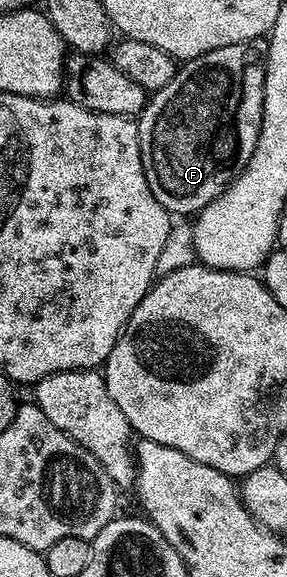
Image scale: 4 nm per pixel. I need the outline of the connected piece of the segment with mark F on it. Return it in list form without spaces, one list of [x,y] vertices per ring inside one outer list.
[[[243,42],[242,44],[230,44],[226,48],[214,48],[197,58],[189,58],[177,69],[174,80],[166,84],[166,88],[155,91],[145,101],[144,109],[138,115],[138,125],[140,127],[140,151],[142,152],[142,168],[146,180],[150,184],[150,192],[154,192],[154,200],[162,204],[169,214],[179,216],[179,214],[189,214],[195,216],[200,213],[206,204],[210,204],[223,190],[233,182],[236,176],[248,166],[248,161],[254,156],[254,150],[258,144],[260,129],[262,128],[262,116],[264,115],[264,67],[265,59],[256,51],[255,45]]]

